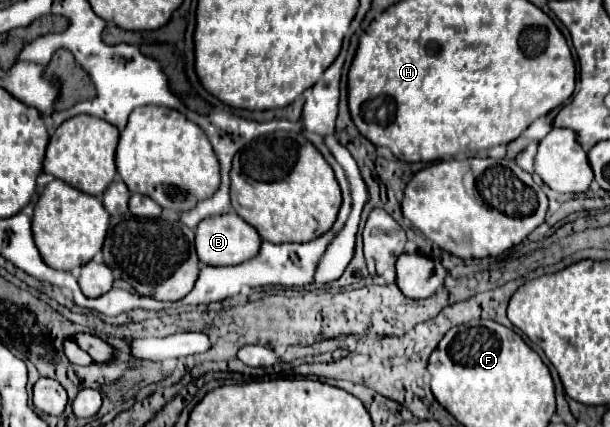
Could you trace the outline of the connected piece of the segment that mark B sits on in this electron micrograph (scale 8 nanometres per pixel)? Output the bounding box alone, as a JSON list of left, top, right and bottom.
[194,211,262,265]

